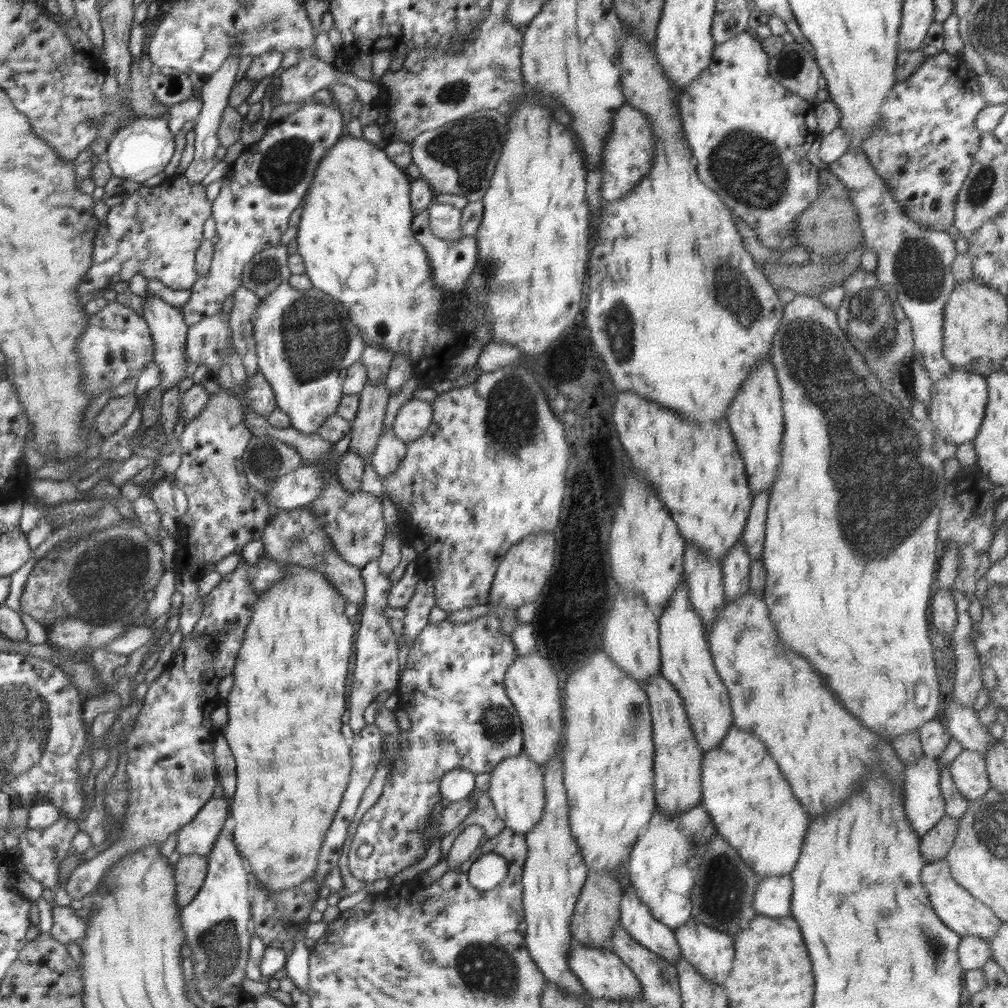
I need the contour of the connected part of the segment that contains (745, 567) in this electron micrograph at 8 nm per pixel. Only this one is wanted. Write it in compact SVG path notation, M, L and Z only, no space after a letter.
M740 538L722 560L724 598L738 599L749 590L750 555Z

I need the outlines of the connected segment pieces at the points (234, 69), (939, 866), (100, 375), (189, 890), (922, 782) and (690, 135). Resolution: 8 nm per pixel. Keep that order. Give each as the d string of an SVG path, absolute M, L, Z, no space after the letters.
M231 57L226 60L226 63L213 75L209 76L206 83L201 86L202 107L200 107L200 112L198 115L198 123L195 125L195 142L194 142L194 157L187 170L182 174L188 178L190 186L198 184L201 182L204 176L212 170L214 165L217 163L215 157L216 149L220 144L218 144L218 129L220 126L220 119L222 118L222 113L228 105L228 96L233 86L236 84L236 74L238 72L239 61L237 57Z
M945 859L925 864L921 870L921 882L938 919L962 938L974 935L991 942L998 933L998 927L1002 922L986 904L971 896L954 881L950 874L950 864Z
M118 301L108 303L90 315L86 331L78 337L78 356L84 372L84 392L96 399L102 392L124 385L124 382L144 371L154 360L154 341L149 323L131 307Z
M198 854L181 856L174 865L173 880L175 882L175 904L187 907L200 888L204 885L207 876L207 857Z
M922 755L904 769L904 808L906 817L922 837L945 814L944 795L939 787L938 759Z
M744 31L737 34L734 38L726 40L724 43L715 45L711 55L710 64L706 69L698 75L698 79L692 81L690 85L686 85L684 90L679 93L679 109L682 117L682 126L685 130L685 137L692 149L692 154L697 160L698 179L702 181L710 190L717 193L733 216L738 216L757 232L757 238L760 243L773 250L780 252L792 250L796 245L796 236L794 236L794 228L792 221L818 197L818 169L814 168L807 159L808 150L817 136L817 118L813 114L815 104L798 96L782 86L778 81L769 75L769 57L763 50L760 39L758 39L752 31Z

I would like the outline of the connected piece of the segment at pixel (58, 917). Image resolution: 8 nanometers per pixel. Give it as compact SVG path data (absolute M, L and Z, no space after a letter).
M56 906L52 913L54 926L49 931L50 936L61 944L76 944L80 947L89 928L89 920L78 916L78 912L71 907Z

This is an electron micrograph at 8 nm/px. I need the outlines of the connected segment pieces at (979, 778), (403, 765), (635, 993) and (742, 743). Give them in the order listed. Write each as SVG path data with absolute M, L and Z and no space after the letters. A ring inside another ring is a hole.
M963 749L949 769L954 785L969 801L982 798L991 787L986 760L976 750Z
M496 614L455 623L448 619L425 626L410 645L406 668L397 682L394 693L398 695L398 707L408 713L411 728L402 731L398 738L400 752L394 758L392 770L387 776L378 801L366 811L356 828L348 852L348 866L352 876L359 881L391 880L397 872L416 864L426 856L422 831L428 825L430 814L437 802L441 802L439 784L444 774L454 769L466 769L475 775L492 771L506 757L523 752L521 722L512 702L506 694L504 678L506 669L516 659L517 651L512 638L500 631ZM360 844L370 844L373 850L367 858L359 858L356 851Z
M571 942L568 964L572 974L580 980L584 990L591 998L598 999L638 999L641 994L640 981L622 959L609 947L588 948L582 943Z
M730 725L720 745L710 749L703 756L701 764L702 802L718 832L738 852L738 856L751 868L758 878L790 875L802 848L804 832L808 828L808 814L802 804L792 796L792 788L782 776L778 764L772 759L766 743L754 733Z

